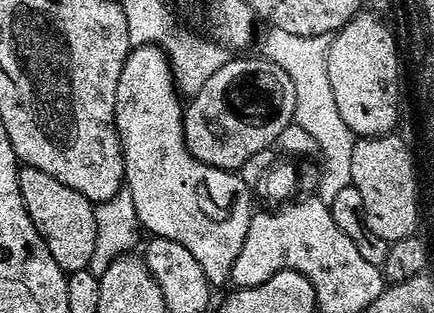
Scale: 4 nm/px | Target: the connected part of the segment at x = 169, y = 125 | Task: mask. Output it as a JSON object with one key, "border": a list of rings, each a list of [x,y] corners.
{"border":[[[137,45],[131,50],[122,67],[122,75],[118,75],[118,95],[114,95],[114,115],[116,116],[116,130],[120,132],[120,147],[124,151],[124,185],[130,191],[130,196],[134,199],[134,211],[138,211],[138,219],[141,226],[153,237],[165,237],[174,239],[174,243],[182,243],[194,259],[198,259],[198,267],[206,275],[209,286],[228,285],[232,275],[232,264],[234,259],[238,259],[238,251],[242,251],[242,243],[246,239],[246,231],[250,227],[250,219],[254,212],[252,206],[253,190],[245,183],[239,172],[230,169],[219,169],[213,165],[207,165],[197,159],[186,147],[184,138],[184,110],[181,94],[176,87],[176,80],[172,78],[172,67],[168,63],[168,55],[159,45]]]}

